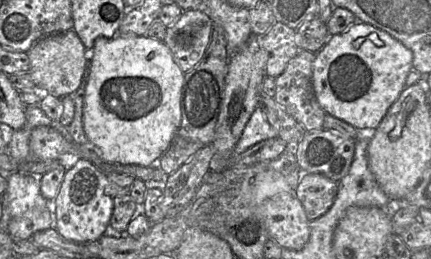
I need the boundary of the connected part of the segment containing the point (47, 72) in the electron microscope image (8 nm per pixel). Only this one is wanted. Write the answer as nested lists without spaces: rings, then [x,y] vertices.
[[[73,30],[44,36],[26,52],[30,62],[29,73],[38,91],[59,98],[72,95],[80,86],[86,60],[85,47]]]

